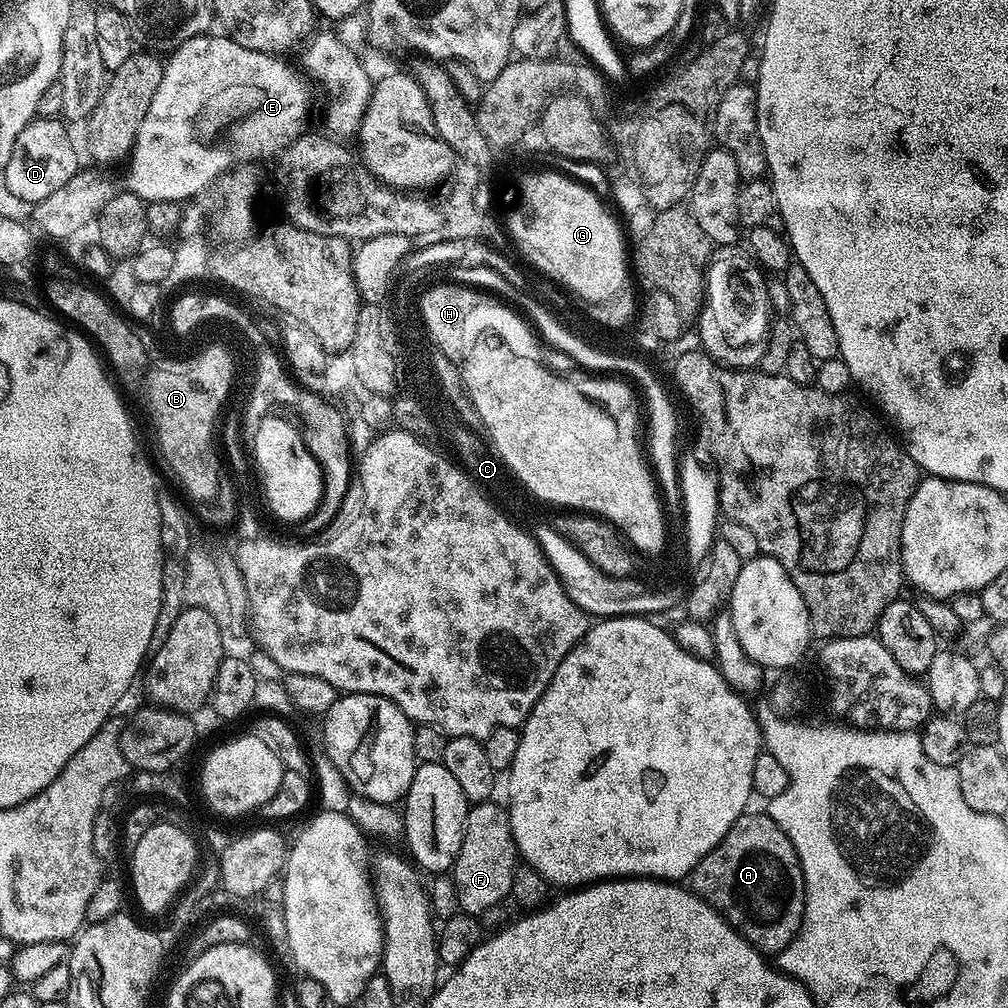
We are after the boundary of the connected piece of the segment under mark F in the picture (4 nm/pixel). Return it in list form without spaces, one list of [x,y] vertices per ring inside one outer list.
[[[476,802],[468,809],[464,823],[464,841],[458,858],[450,869],[450,875],[458,886],[460,911],[469,916],[479,917],[480,912],[488,912],[495,904],[509,899],[512,890],[512,875],[518,863],[516,843],[512,837],[512,827],[507,807],[497,802]]]

